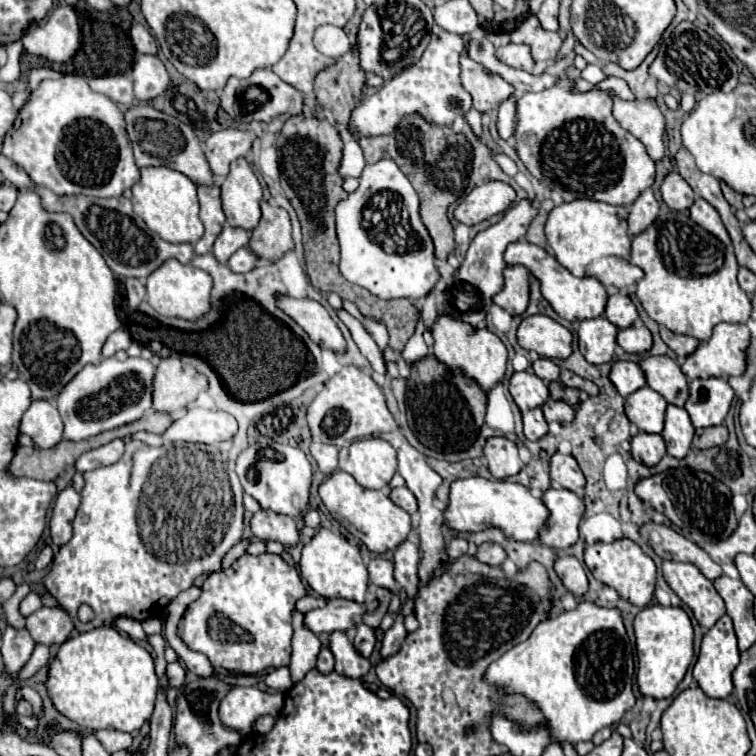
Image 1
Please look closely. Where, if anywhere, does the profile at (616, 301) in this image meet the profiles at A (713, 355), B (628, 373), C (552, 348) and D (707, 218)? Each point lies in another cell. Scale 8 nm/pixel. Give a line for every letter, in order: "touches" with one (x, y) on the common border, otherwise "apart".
A: apart
B: apart
C: apart
D: apart

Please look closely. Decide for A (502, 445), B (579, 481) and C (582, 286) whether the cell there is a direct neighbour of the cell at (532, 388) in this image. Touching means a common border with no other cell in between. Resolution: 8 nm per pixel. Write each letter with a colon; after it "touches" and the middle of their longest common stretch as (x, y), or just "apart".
A: apart
B: apart
C: apart

